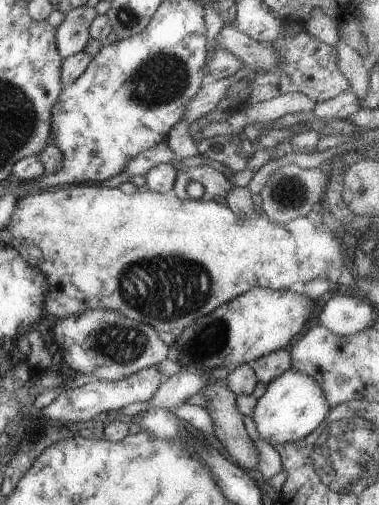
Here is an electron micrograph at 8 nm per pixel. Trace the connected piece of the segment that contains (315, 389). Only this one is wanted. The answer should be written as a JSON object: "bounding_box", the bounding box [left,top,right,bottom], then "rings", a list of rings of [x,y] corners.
{"bounding_box":[252,367,331,446],"rings":[[[289,367],[267,385],[264,396],[256,402],[252,418],[260,438],[275,446],[305,438],[325,420],[331,409],[321,385],[307,373]]]}

